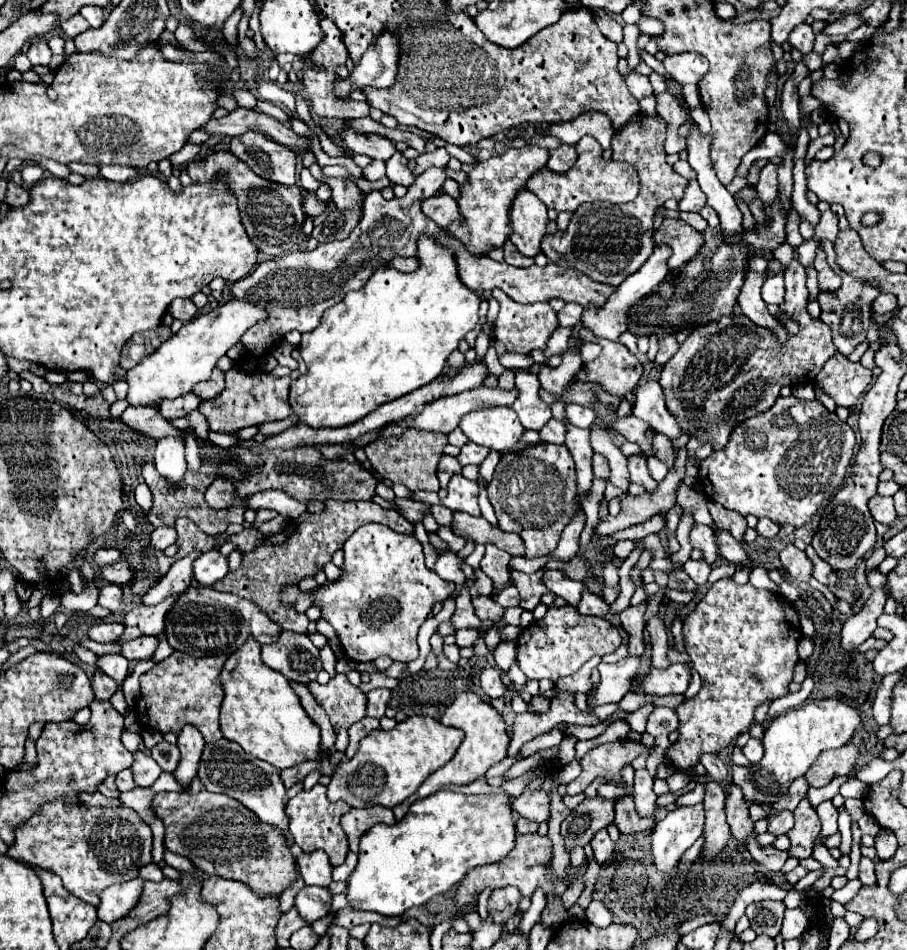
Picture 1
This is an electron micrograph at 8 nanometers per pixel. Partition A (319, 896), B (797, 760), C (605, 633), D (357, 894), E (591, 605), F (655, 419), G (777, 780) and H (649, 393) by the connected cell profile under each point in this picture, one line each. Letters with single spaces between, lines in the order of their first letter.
A
B G
C
D
E
F H

